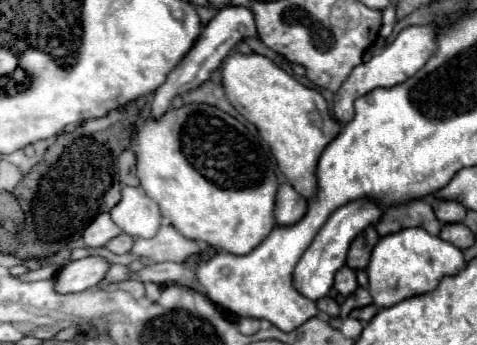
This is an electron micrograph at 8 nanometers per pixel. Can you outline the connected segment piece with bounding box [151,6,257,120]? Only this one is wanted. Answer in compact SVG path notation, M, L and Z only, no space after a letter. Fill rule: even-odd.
M227 6L221 8L215 18L203 28L201 36L197 38L195 46L191 48L191 52L179 62L179 66L167 76L167 82L155 92L155 98L151 102L151 120L159 120L171 106L171 100L179 94L185 94L189 88L197 88L201 86L205 80L209 80L211 72L217 70L217 66L229 56L229 52L237 46L237 42L247 40L257 36L255 32L255 20L249 8L241 8L241 6Z

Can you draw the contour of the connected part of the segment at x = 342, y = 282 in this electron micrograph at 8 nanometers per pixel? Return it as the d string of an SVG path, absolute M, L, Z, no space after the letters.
M343 266L337 274L335 274L335 290L343 296L351 296L357 290L357 276L349 266Z

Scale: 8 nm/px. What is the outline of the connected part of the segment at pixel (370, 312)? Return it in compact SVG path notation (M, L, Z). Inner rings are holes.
M371 304L371 306L365 306L365 308L355 308L349 316L351 316L351 318L357 318L357 320L361 320L361 322L369 322L375 314L377 314L377 306Z

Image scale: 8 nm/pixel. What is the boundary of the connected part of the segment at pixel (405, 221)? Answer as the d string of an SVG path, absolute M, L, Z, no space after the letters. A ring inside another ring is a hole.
M419 198L419 200L411 200L407 204L389 206L375 228L377 228L379 236L387 236L387 234L399 232L401 228L411 228L411 226L421 226L433 236L439 234L441 222L435 218L433 208L427 200Z

